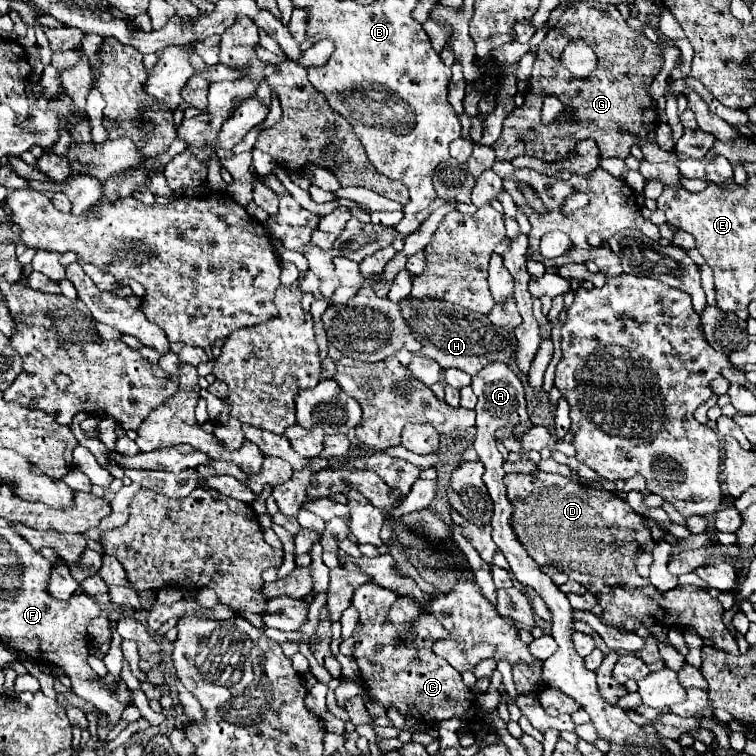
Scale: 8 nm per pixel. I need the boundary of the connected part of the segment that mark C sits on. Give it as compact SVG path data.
M376 583L360 585L354 591L352 605L360 613L360 629L356 633L354 643L354 659L360 667L362 685L368 689L370 697L382 707L388 709L390 705L394 705L402 715L412 715L416 719L428 721L428 725L430 721L438 723L442 719L462 717L474 705L474 695L464 685L462 675L432 651L434 641L446 637L448 631L440 627L434 615L426 613L414 621L418 637L404 639L394 629L394 625L386 621L386 615L396 599L396 593L384 587L376 587Z

